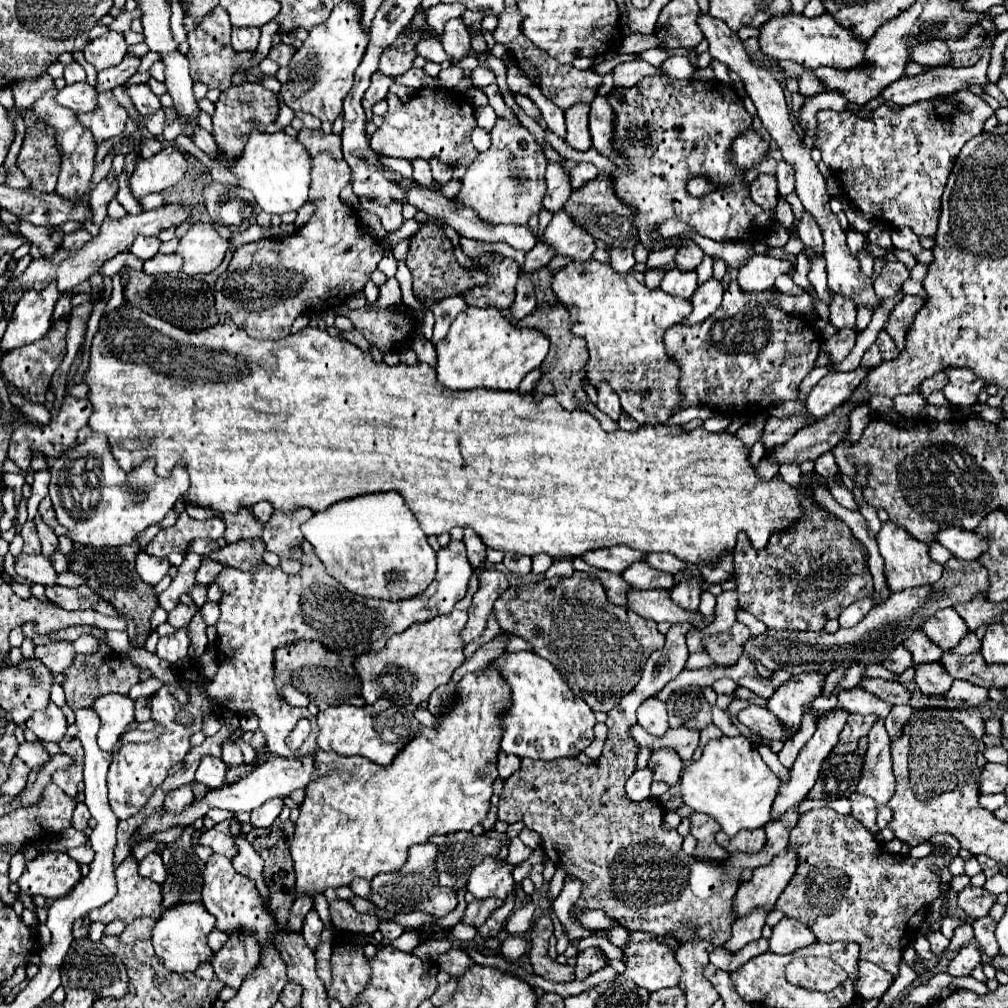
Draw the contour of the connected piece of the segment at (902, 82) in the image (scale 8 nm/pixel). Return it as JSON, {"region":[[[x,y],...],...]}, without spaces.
{"region":[[[985,53],[977,65],[967,69],[953,69],[953,67],[933,67],[927,73],[917,77],[901,77],[887,91],[883,91],[885,101],[893,101],[899,105],[911,105],[921,99],[933,99],[937,95],[951,95],[959,89],[967,89],[969,85],[985,85],[987,81],[987,67],[991,61],[991,53]]]}

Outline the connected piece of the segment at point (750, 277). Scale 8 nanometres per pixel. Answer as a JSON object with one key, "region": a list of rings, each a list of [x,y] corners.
{"region":[[[755,255],[739,269],[739,285],[745,291],[767,291],[779,275],[793,275],[793,265],[785,259]]]}

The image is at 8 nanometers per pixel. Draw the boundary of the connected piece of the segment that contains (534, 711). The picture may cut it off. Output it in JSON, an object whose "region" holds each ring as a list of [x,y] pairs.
{"region":[[[527,651],[503,653],[493,665],[499,667],[503,679],[513,689],[513,705],[503,719],[505,733],[501,739],[501,751],[521,759],[553,761],[561,757],[577,757],[593,743],[593,727],[597,723],[595,713],[569,689],[559,671],[547,659]]]}

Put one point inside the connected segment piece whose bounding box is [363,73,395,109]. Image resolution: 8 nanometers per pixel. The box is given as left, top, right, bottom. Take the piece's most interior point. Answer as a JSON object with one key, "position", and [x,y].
{"position":[380,84]}

